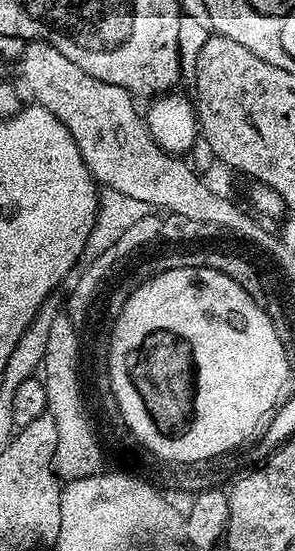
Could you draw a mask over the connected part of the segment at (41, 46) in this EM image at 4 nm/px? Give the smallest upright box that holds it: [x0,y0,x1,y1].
[21,41,273,248]

